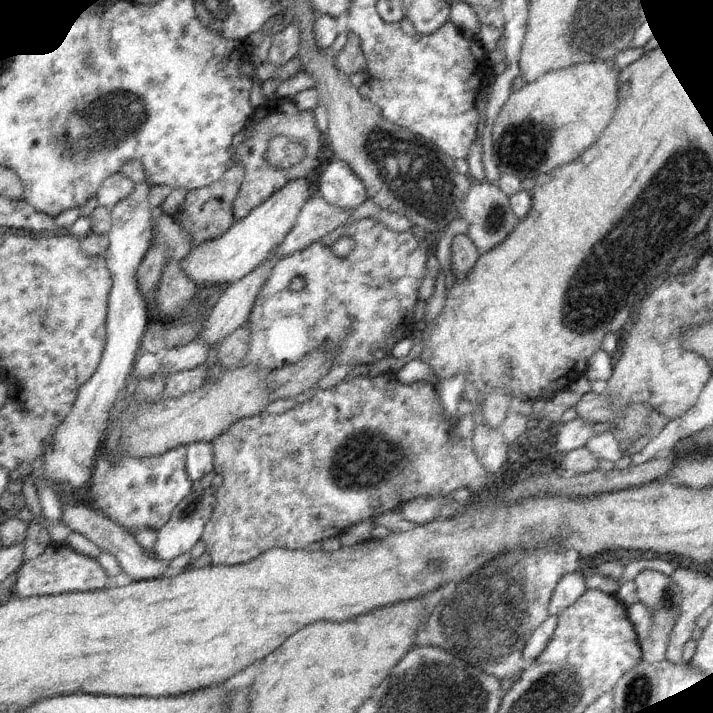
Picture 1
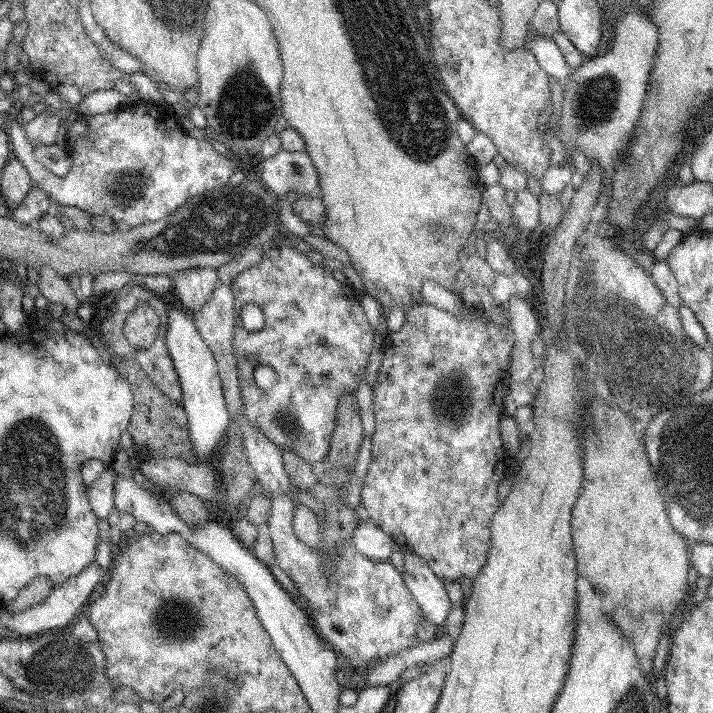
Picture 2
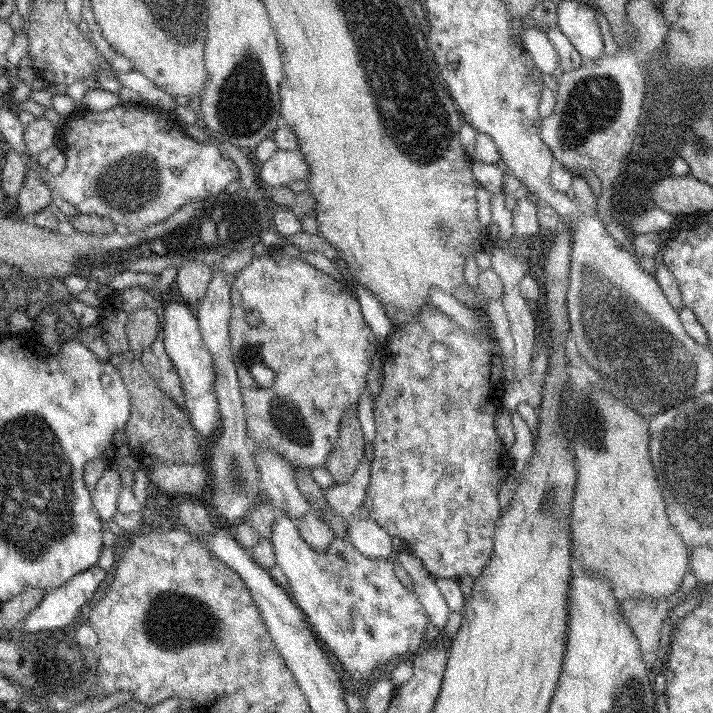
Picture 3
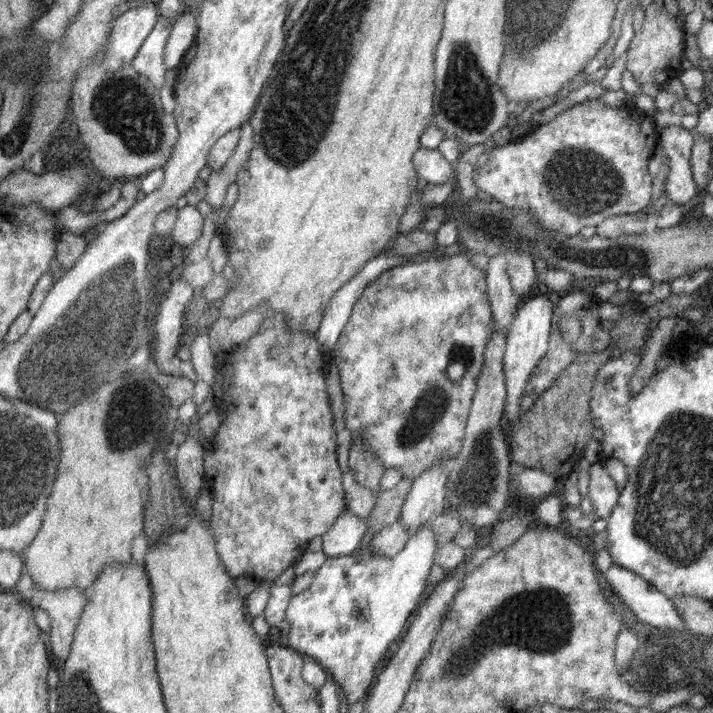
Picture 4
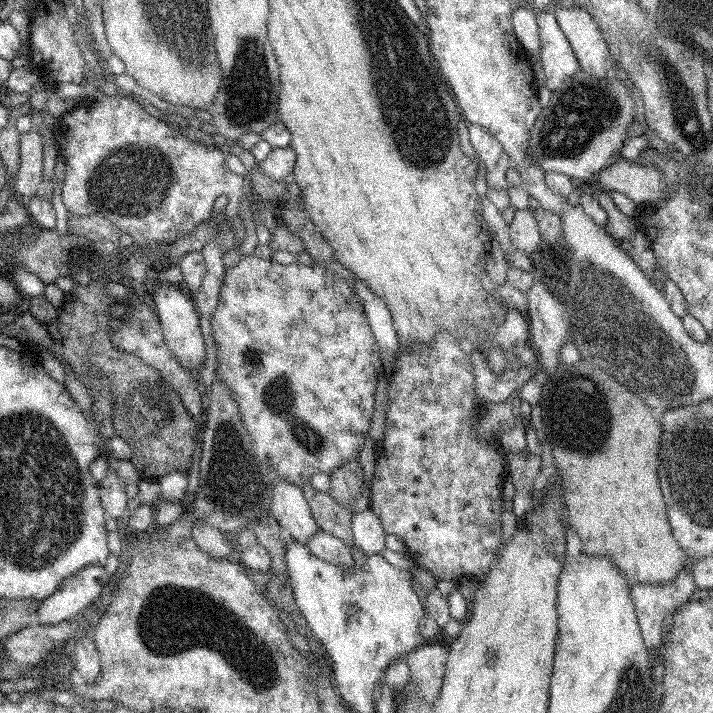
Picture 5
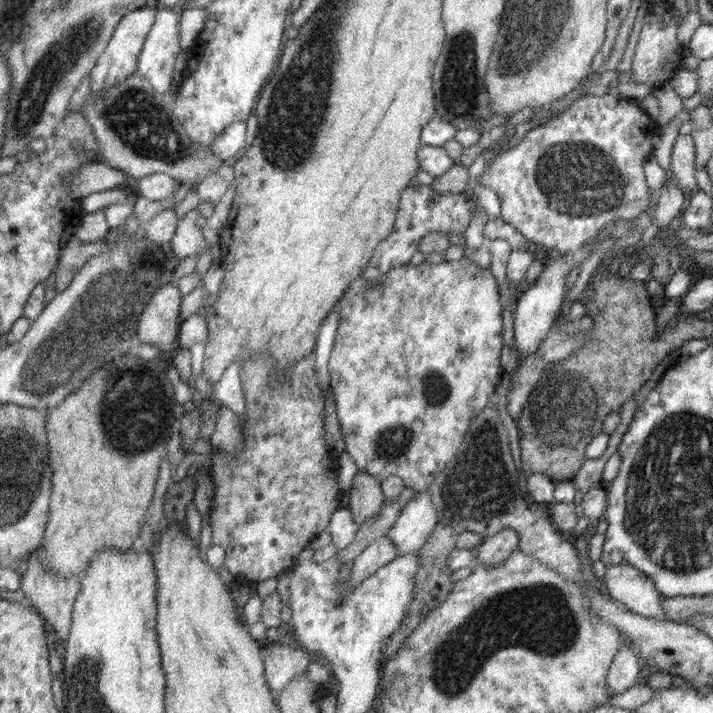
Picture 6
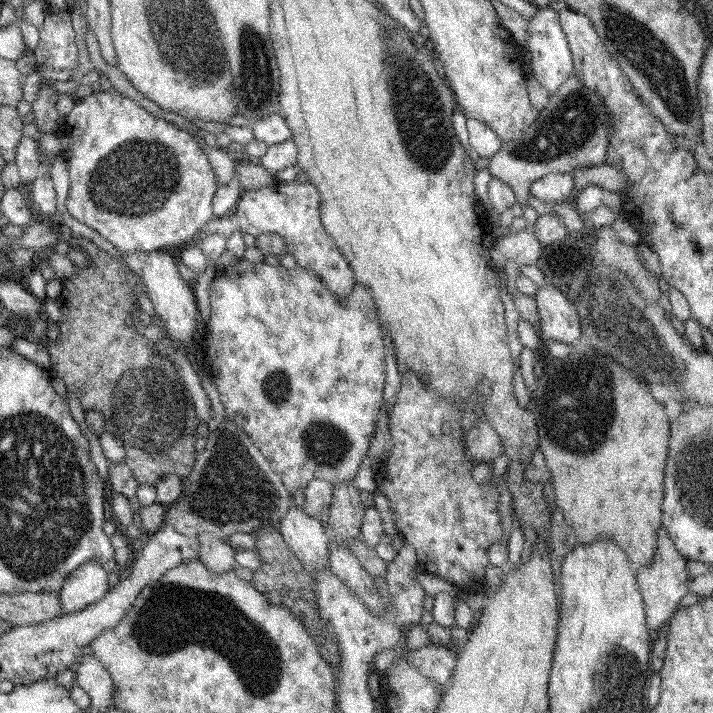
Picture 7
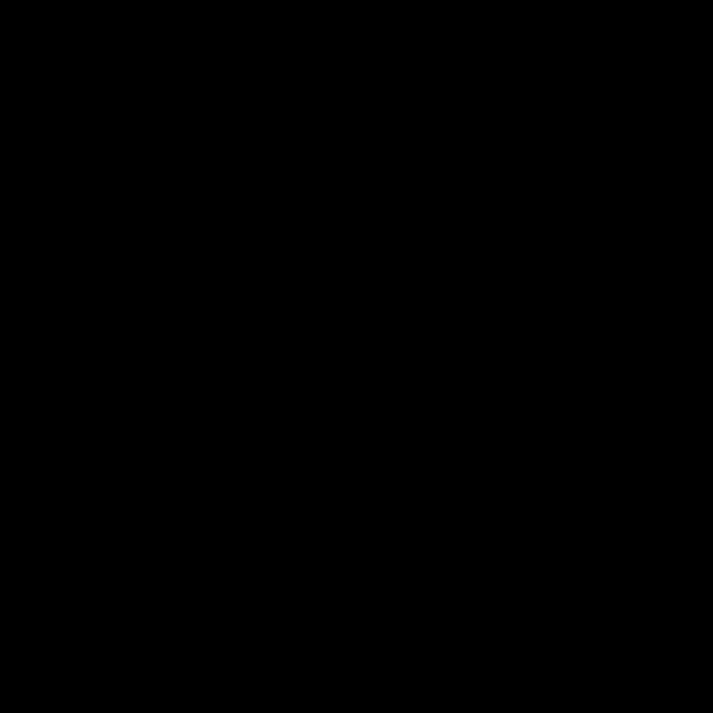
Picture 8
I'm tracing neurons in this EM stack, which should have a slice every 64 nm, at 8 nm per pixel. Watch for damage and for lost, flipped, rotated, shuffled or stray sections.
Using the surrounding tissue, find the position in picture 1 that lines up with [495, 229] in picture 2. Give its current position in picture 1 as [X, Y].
[534, 420]

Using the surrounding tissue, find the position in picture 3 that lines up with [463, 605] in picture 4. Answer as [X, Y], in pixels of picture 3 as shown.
[249, 605]

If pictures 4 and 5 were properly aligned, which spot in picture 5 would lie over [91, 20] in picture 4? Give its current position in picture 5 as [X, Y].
[621, 20]

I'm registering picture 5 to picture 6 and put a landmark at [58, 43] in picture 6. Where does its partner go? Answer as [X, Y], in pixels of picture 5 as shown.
[654, 43]

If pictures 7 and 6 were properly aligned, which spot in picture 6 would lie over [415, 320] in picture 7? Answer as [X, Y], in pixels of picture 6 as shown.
[297, 320]

